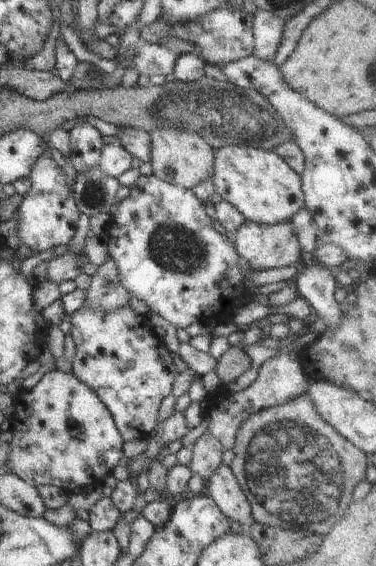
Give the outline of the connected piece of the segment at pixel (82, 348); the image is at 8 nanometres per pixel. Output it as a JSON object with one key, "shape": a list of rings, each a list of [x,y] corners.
{"shape":[[[129,305],[104,314],[80,306],[65,328],[76,344],[72,373],[108,408],[124,441],[148,438],[158,425],[159,409],[176,376],[170,352],[153,332],[151,322]]]}

